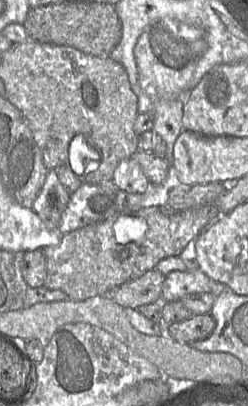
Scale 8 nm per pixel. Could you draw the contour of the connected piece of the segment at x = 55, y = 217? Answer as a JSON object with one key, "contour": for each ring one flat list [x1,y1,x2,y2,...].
{"contour":[[49,170,32,209,49,229,57,230,70,196,71,193,61,184,56,172]]}

